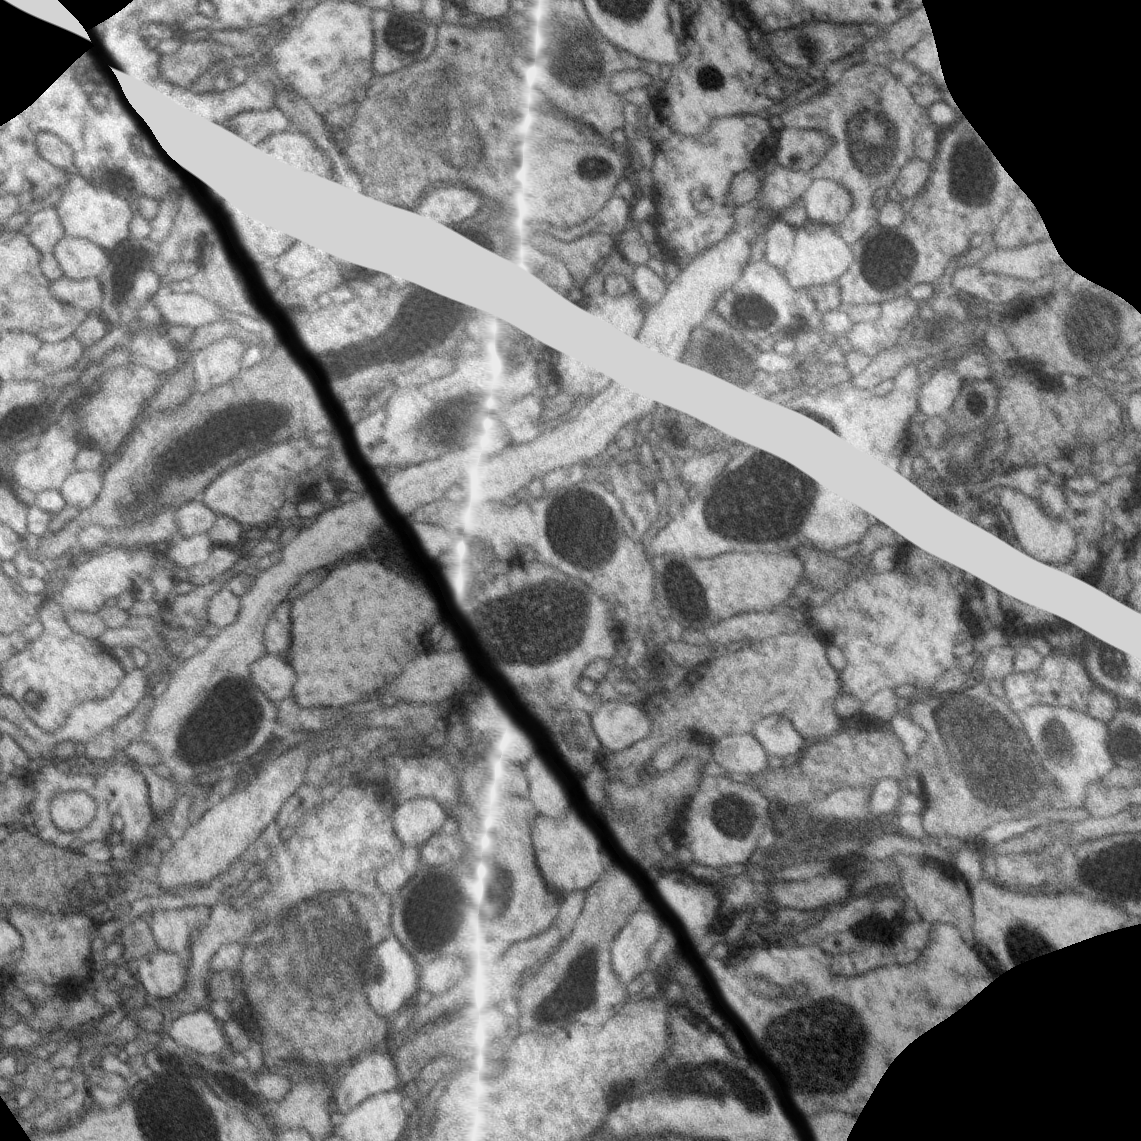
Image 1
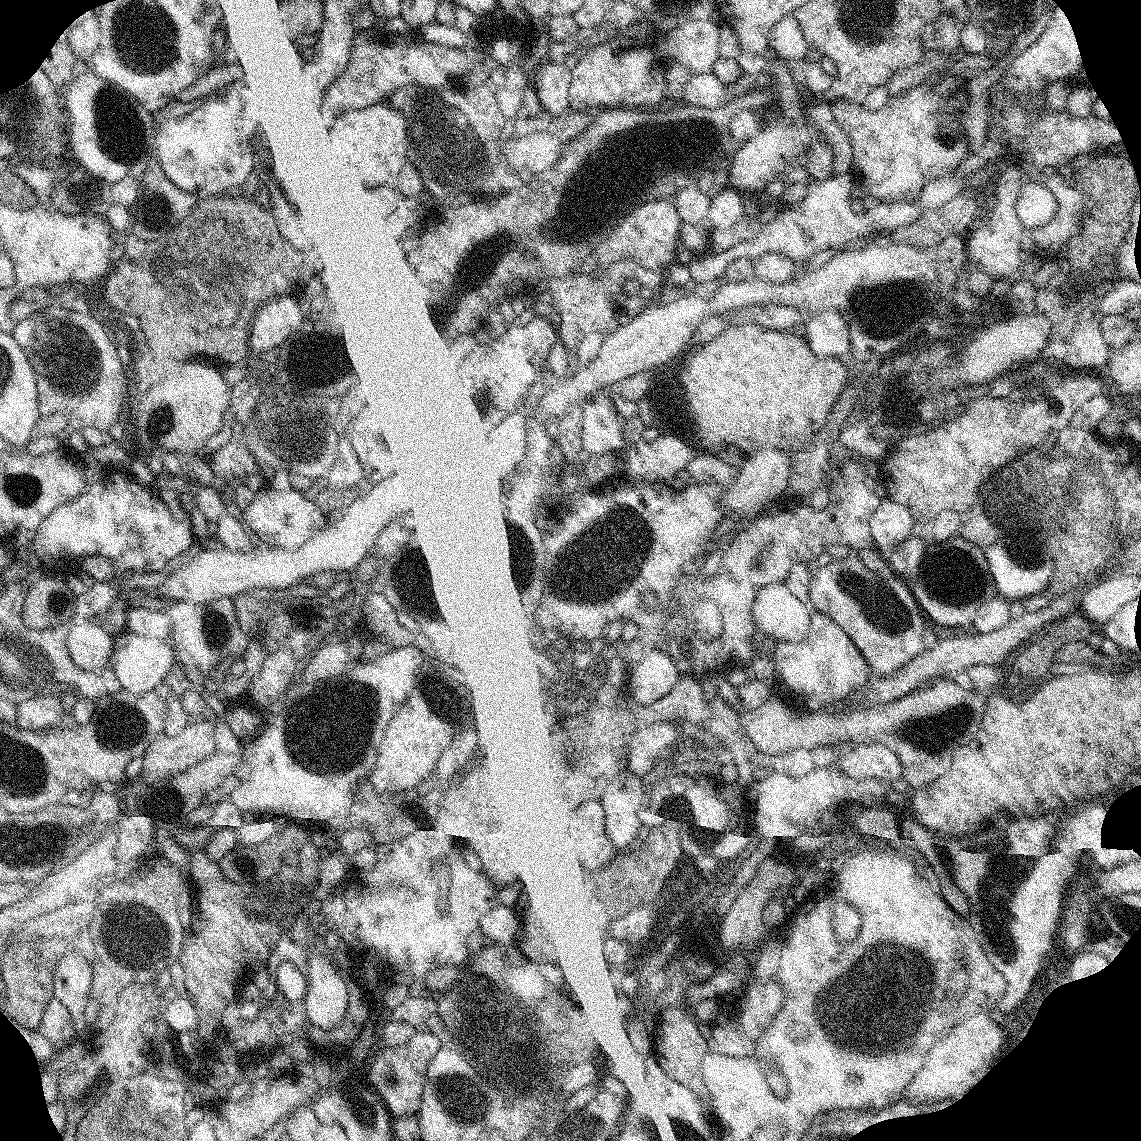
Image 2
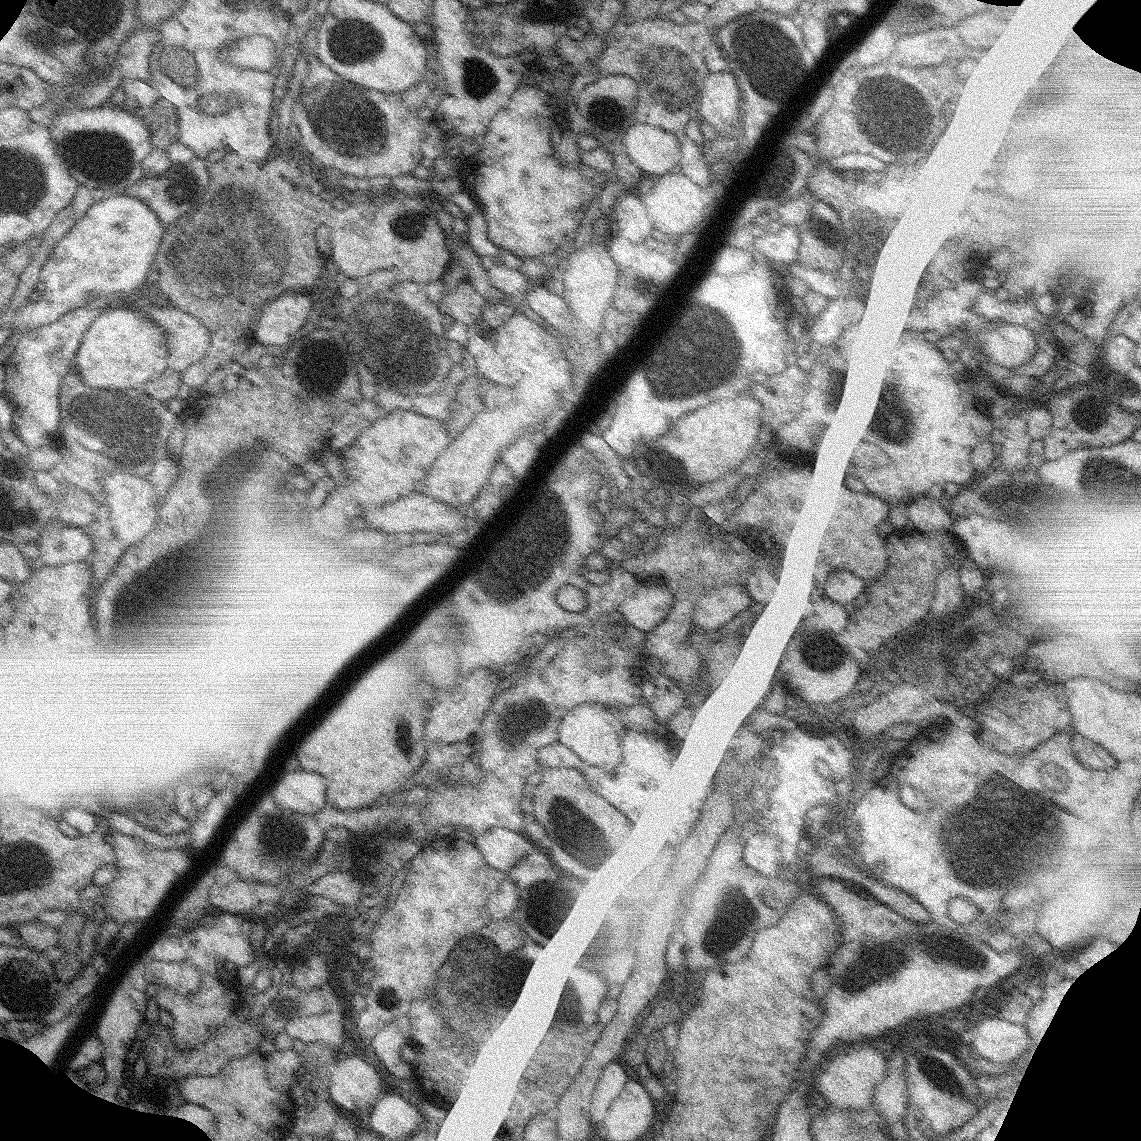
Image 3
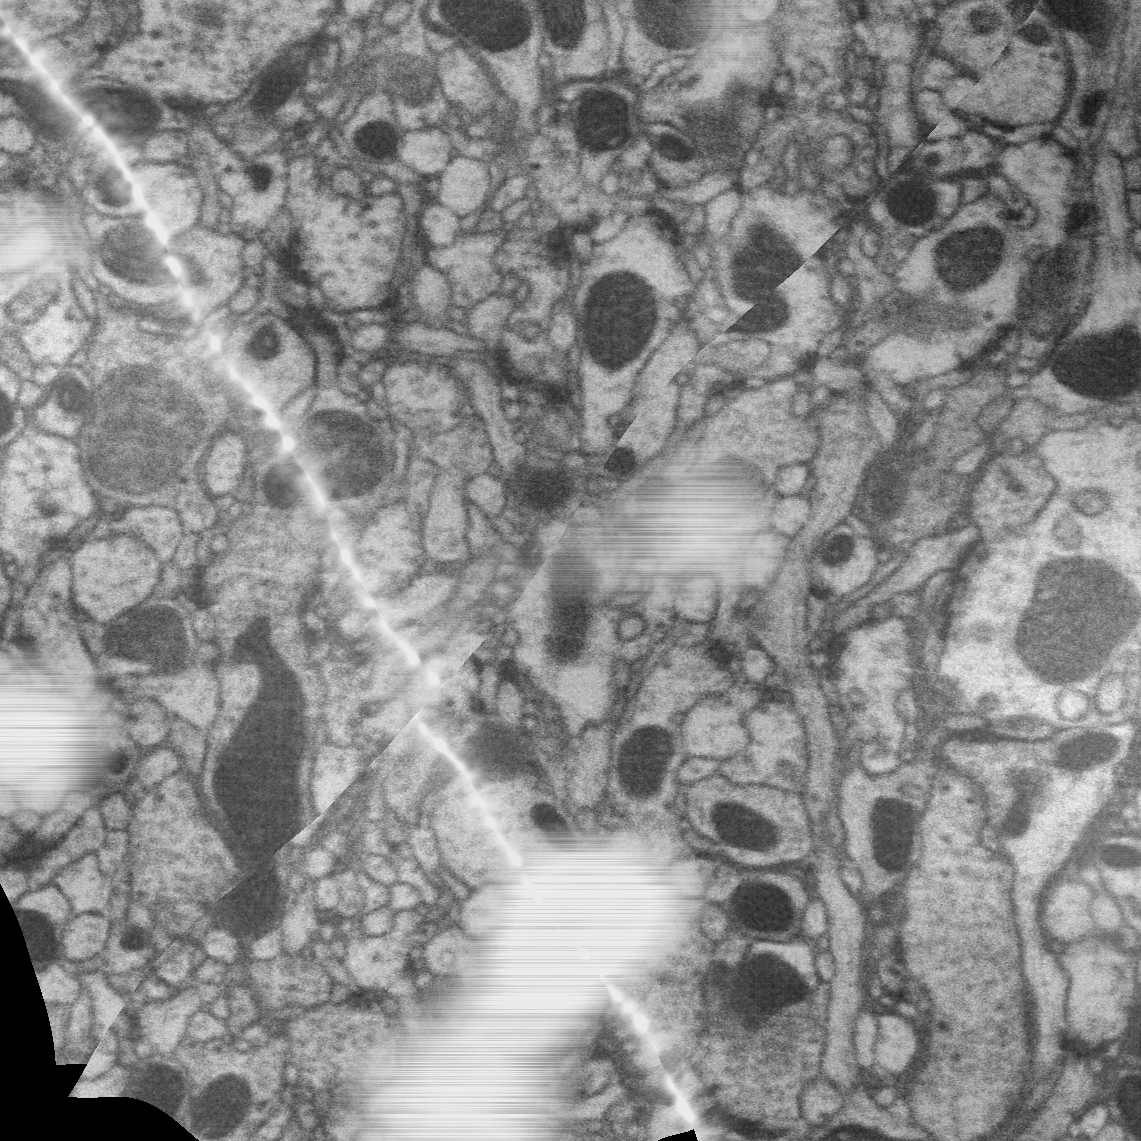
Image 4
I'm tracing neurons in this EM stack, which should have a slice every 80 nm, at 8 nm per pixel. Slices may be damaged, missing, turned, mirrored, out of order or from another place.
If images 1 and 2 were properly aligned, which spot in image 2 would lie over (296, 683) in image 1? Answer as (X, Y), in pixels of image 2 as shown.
(823, 357)

